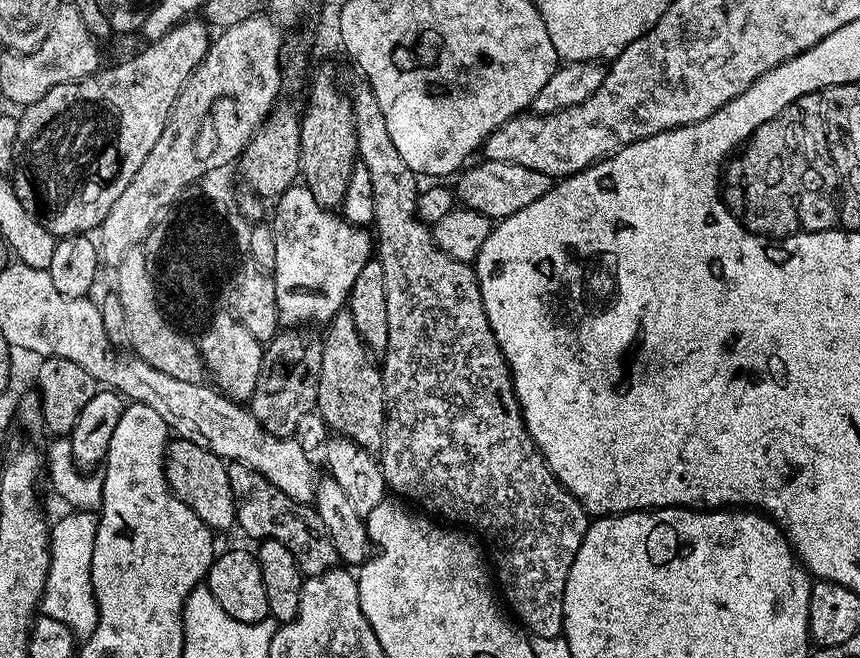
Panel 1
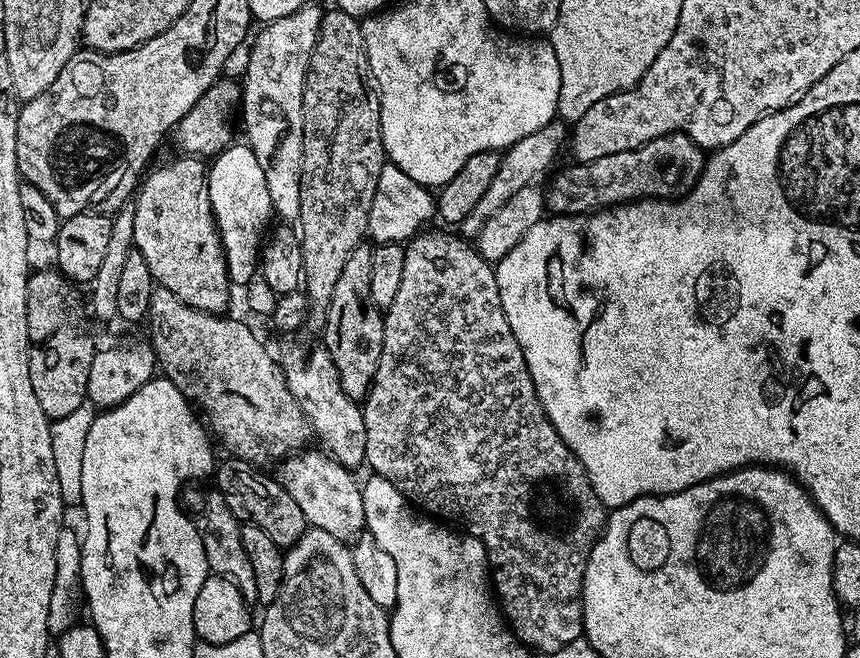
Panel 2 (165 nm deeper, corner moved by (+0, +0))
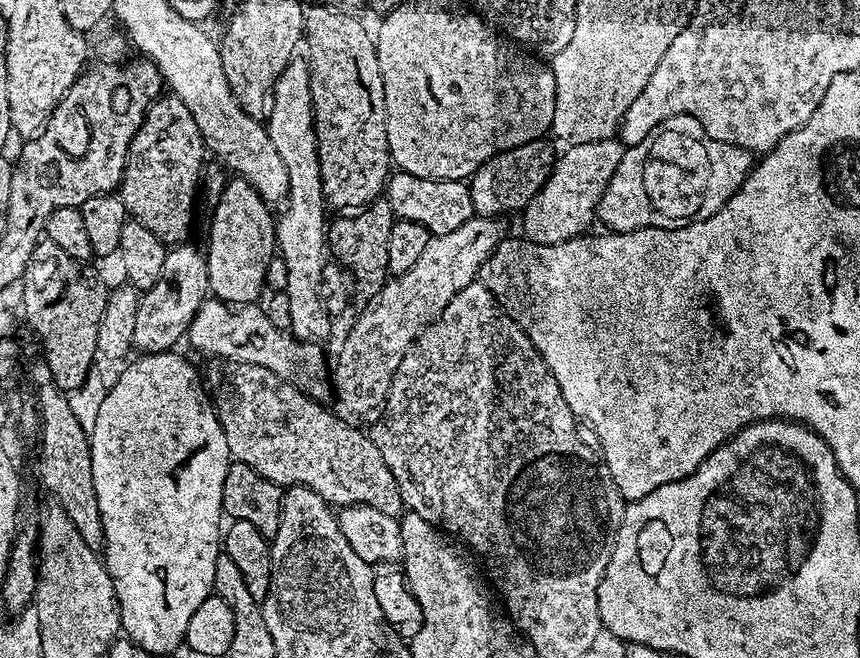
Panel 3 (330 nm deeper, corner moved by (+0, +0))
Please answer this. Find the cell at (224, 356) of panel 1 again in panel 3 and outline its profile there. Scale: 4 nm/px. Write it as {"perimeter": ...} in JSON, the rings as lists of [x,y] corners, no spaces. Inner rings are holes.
{"perimeter":[[[162,94],[148,107],[138,134],[134,134],[130,142],[118,195],[129,217],[146,226],[146,230],[166,246],[189,239],[192,207],[196,204],[196,187],[200,184],[204,156],[204,139],[190,110],[186,110],[177,96]]]}

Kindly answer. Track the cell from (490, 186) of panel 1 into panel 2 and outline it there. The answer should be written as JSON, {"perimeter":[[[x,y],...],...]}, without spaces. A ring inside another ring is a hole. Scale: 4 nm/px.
{"perimeter":[[[671,132],[665,136],[659,136],[654,138],[650,142],[646,142],[641,148],[635,148],[634,150],[626,150],[625,152],[619,152],[618,154],[606,154],[606,158],[598,158],[594,162],[589,164],[581,164],[579,162],[572,162],[569,168],[564,168],[552,181],[549,182],[548,188],[546,187],[546,208],[549,213],[559,214],[561,216],[582,216],[589,212],[597,210],[603,210],[610,208],[618,204],[626,204],[634,200],[643,200],[645,198],[679,198],[684,195],[685,192],[689,192],[691,188],[700,180],[700,175],[704,173],[704,165],[706,163],[705,149],[699,148],[692,139],[685,136],[682,132]]]}

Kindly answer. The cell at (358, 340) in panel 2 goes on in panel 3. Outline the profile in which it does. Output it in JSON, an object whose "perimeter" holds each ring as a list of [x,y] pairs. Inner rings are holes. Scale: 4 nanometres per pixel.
{"perimeter":[[[377,198],[366,208],[361,208],[347,218],[336,218],[327,225],[326,244],[337,261],[346,269],[355,295],[371,298],[380,293],[380,287],[389,279],[390,273],[386,262],[386,246],[390,242],[390,226],[393,222],[392,208],[387,199]]]}

